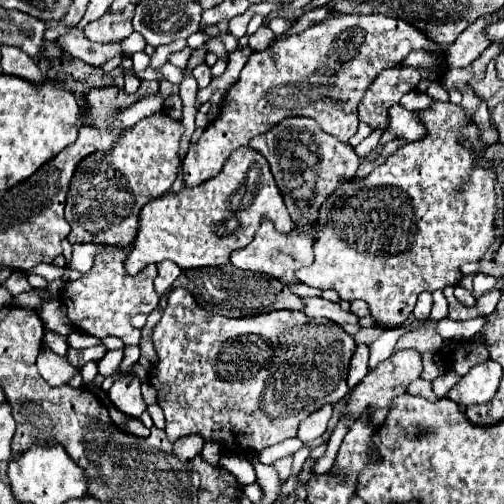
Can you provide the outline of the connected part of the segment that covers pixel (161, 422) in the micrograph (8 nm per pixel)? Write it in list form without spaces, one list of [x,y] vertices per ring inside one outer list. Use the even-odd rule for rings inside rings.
[[[152,404],[152,406],[148,406],[148,412],[150,412],[152,420],[154,420],[154,426],[160,428],[160,430],[164,430],[166,428],[166,418],[164,418],[162,408],[158,404]]]

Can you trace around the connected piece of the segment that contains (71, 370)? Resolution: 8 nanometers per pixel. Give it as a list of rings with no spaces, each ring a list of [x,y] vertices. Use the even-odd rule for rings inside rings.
[[[44,348],[36,360],[38,370],[42,374],[42,378],[50,384],[50,386],[64,386],[70,384],[70,380],[80,374],[80,368],[72,366],[68,362],[66,356],[58,356],[56,352],[52,352],[50,348]]]

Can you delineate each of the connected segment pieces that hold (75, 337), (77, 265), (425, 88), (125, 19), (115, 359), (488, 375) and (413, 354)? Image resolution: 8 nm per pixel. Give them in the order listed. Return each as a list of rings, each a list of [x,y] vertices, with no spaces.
[[[74,330],[68,336],[68,343],[70,346],[77,350],[83,350],[87,347],[92,347],[100,344],[101,340],[99,338],[92,338],[92,336],[84,334],[78,330]]]
[[[74,244],[74,254],[72,254],[72,260],[66,264],[66,268],[78,270],[78,272],[88,272],[94,264],[96,250],[98,250],[96,244]]]
[[[422,80],[418,86],[416,86],[416,90],[420,90],[420,92],[424,92],[424,94],[428,94],[430,98],[438,98],[438,100],[448,100],[448,92],[442,88],[442,84],[440,84],[440,80]]]
[[[134,4],[126,6],[122,12],[106,12],[98,20],[92,20],[84,26],[84,34],[94,42],[110,42],[122,40],[132,34],[132,16]]]
[[[108,350],[106,356],[98,362],[98,364],[100,364],[100,366],[98,366],[100,374],[104,374],[104,376],[114,376],[116,370],[118,370],[120,360],[122,360],[122,350]]]
[[[494,360],[482,362],[460,378],[460,382],[450,390],[448,398],[460,406],[486,404],[498,392],[500,380],[502,366],[498,366]]]
[[[400,350],[400,352],[392,354],[388,360],[380,362],[374,370],[370,370],[366,374],[366,378],[352,390],[352,398],[346,406],[346,412],[352,414],[354,418],[358,418],[366,408],[370,408],[372,422],[382,424],[390,412],[392,400],[398,398],[400,394],[404,394],[408,384],[420,378],[422,370],[424,370],[424,362],[422,362],[422,354],[418,350]]]

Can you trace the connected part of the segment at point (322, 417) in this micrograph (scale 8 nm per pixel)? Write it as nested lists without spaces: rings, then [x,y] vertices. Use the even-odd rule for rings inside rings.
[[[330,404],[320,408],[320,410],[316,410],[314,414],[310,414],[306,420],[302,420],[302,424],[298,428],[298,438],[302,442],[312,442],[312,440],[320,438],[326,432],[330,414],[332,414],[332,406]]]

